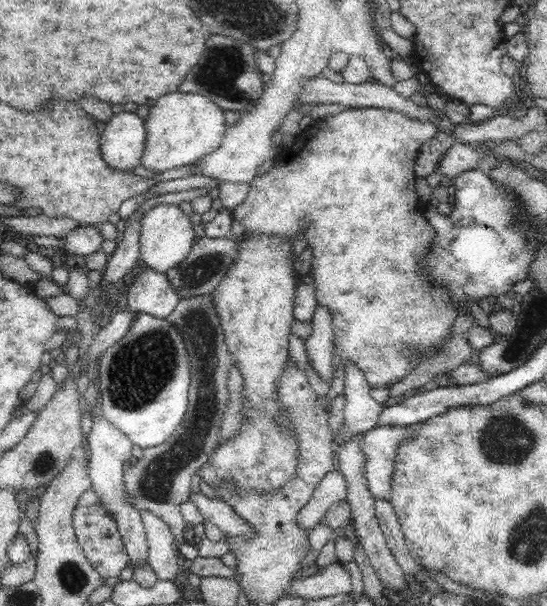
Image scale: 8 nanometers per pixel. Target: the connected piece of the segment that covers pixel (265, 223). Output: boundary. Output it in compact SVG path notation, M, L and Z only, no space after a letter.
M375 107L368 109L368 116L360 116L360 109L347 109L339 114L316 120L309 128L301 131L300 138L294 144L284 150L288 154L288 160L302 168L278 168L278 156L276 156L272 168L252 180L251 190L244 202L231 210L236 225L255 231L256 234L286 235L292 238L292 243L299 240L301 236L304 238L306 249L311 251L309 274L314 281L316 302L320 307L328 309L332 315L335 352L340 355L342 362L348 361L363 371L364 378L371 388L389 388L392 384L412 374L422 361L431 361L439 355L451 341L451 329L457 320L457 309L453 308L453 303L449 300L449 291L441 288L440 285L429 284L429 281L421 276L421 269L417 268L417 263L425 258L425 251L432 246L434 236L433 228L420 208L422 202L414 193L418 178L414 170L416 156L422 144L437 134L438 127L430 121L412 120L402 112Z

